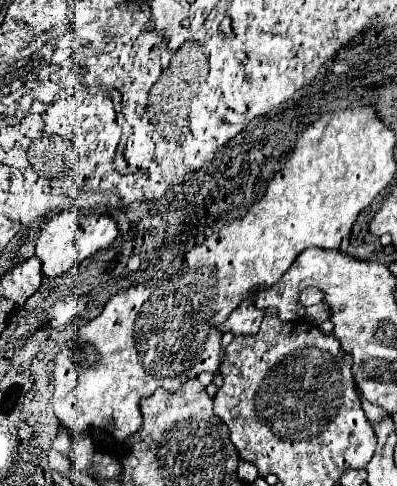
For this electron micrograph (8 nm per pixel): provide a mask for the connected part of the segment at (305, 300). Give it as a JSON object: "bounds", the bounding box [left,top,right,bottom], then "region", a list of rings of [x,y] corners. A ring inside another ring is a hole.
{"bounds":[299,288,323,306],"region":[[[305,288],[301,294],[299,294],[299,304],[301,306],[313,306],[313,304],[319,304],[323,300],[321,292],[317,288]]]}

